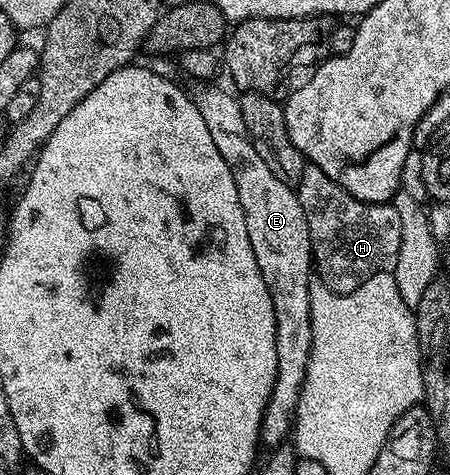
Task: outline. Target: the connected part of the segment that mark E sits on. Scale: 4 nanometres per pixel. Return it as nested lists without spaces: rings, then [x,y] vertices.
[[[198,82],[193,85],[192,99],[196,110],[204,117],[208,125],[208,134],[212,134],[212,143],[224,162],[228,162],[228,170],[232,170],[232,182],[236,182],[236,194],[240,194],[240,210],[244,210],[244,222],[248,222],[248,242],[252,242],[252,250],[256,254],[256,266],[260,266],[260,274],[264,278],[264,286],[268,286],[268,294],[272,298],[272,310],[276,314],[276,382],[272,386],[272,394],[268,398],[268,406],[264,406],[262,434],[260,437],[267,449],[273,450],[291,435],[294,426],[296,406],[300,402],[300,390],[304,382],[304,374],[308,366],[308,358],[312,350],[312,320],[309,318],[309,296],[312,285],[312,253],[310,235],[308,234],[308,218],[304,218],[304,206],[300,206],[297,191],[291,185],[280,182],[267,164],[256,154],[252,142],[246,137],[244,114],[240,114],[240,102],[233,91],[225,92],[222,88],[213,88],[210,82]]]

